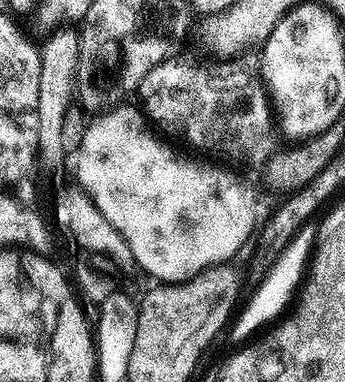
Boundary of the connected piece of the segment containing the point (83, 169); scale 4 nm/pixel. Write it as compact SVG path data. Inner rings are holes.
M122 104L87 123L76 159L81 191L90 197L100 214L120 230L124 242L128 242L128 250L132 250L135 265L139 269L142 267L147 277L155 276L155 281L177 282L191 280L216 264L233 261L233 256L245 246L246 239L248 244L255 235L260 215L253 190L236 173L218 164L193 160L169 148L165 142L146 119L141 107L129 108Z

